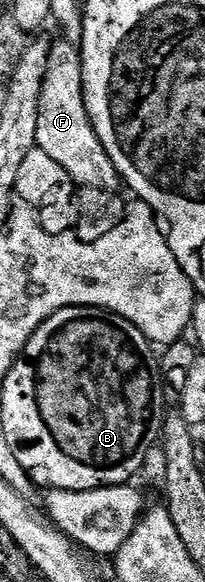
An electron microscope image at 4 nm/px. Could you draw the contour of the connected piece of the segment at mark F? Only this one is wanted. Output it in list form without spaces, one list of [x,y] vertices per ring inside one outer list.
[[[64,38],[57,39],[50,50],[46,78],[38,98],[38,134],[36,147],[41,148],[66,174],[72,183],[82,188],[105,188],[111,192],[121,187],[122,181],[110,154],[102,146],[84,101],[82,82],[82,58],[80,49]]]

